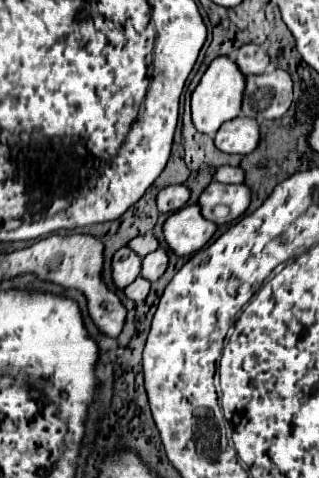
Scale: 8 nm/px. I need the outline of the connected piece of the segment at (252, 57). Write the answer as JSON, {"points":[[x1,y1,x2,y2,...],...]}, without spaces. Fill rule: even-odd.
{"points":[[242,45,236,55,236,65,244,75,260,75,270,67,270,59,260,45]]}

